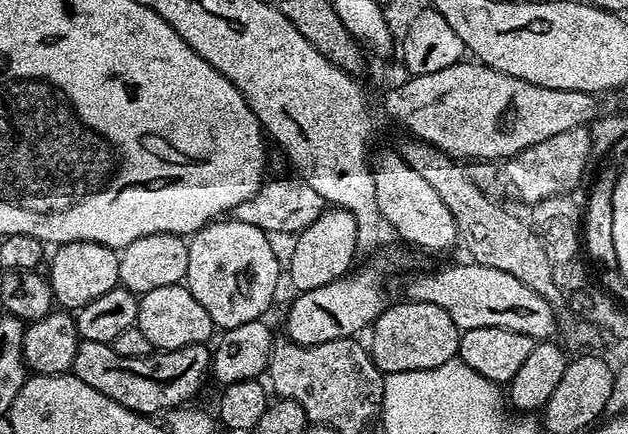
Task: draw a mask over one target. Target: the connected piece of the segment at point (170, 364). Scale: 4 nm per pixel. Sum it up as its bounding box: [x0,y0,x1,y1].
[72,341,210,416]

